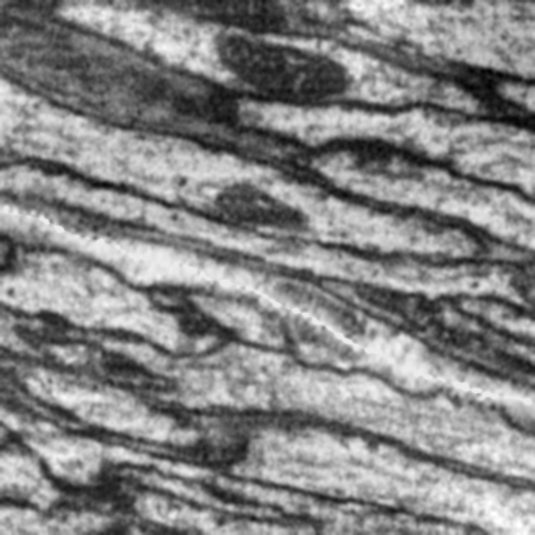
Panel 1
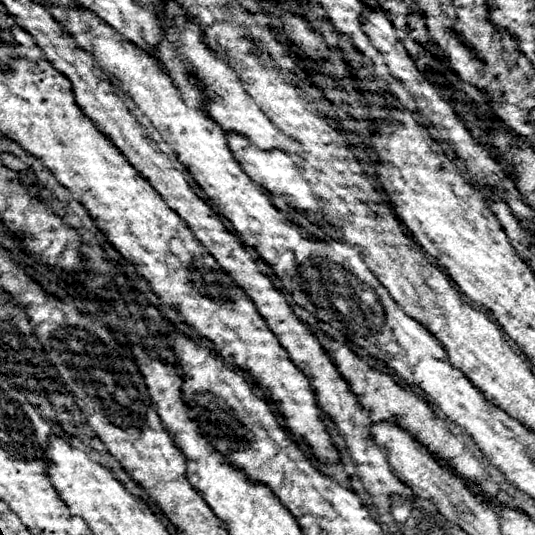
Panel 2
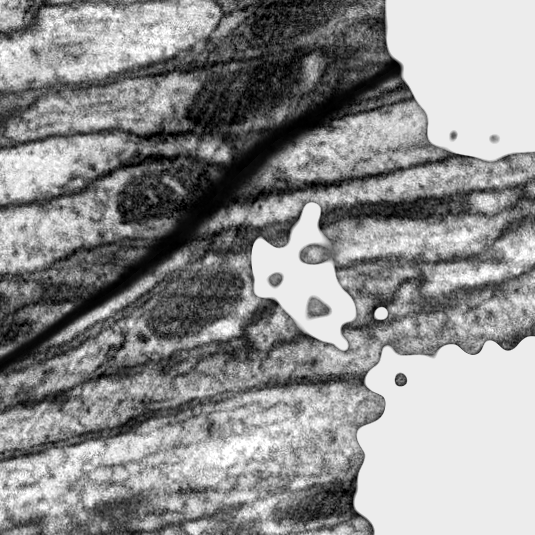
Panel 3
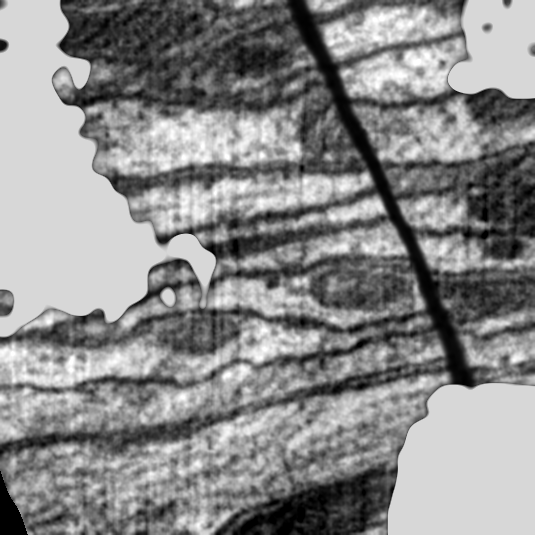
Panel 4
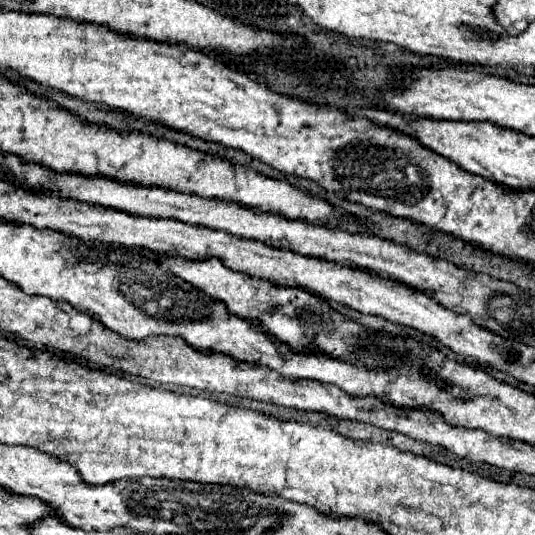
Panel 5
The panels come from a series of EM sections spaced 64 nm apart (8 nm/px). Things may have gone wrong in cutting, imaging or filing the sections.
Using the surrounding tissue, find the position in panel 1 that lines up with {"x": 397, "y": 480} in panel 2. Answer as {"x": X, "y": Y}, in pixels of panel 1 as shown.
{"x": 506, "y": 293}

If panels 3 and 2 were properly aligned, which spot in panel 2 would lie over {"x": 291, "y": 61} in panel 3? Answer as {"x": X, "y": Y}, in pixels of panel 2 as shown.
{"x": 60, "y": 346}

